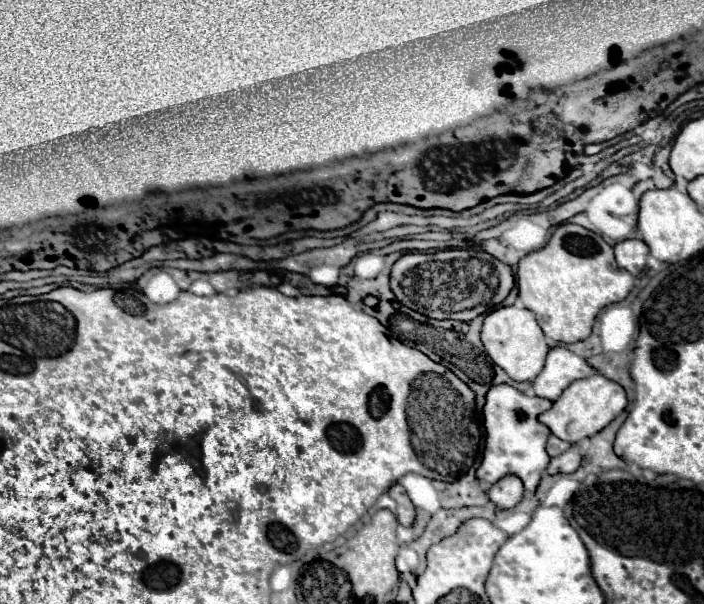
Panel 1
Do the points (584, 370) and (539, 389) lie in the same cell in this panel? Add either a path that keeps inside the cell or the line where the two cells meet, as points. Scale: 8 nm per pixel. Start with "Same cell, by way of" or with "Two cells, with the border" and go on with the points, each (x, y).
Same cell, by way of (578, 374), (558, 373), (541, 381)

